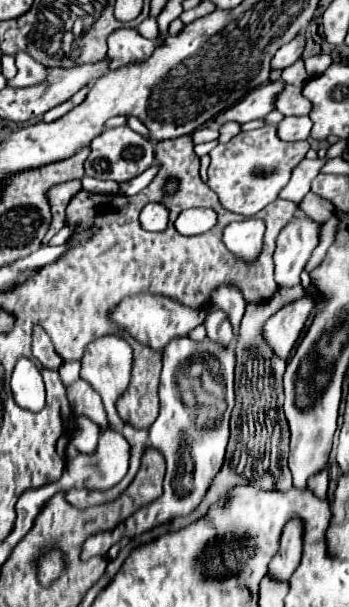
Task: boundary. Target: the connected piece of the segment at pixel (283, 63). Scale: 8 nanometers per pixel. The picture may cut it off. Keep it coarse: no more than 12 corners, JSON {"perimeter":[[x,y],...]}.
{"perimeter":[[305,36],[277,50],[271,68],[287,68],[305,50]]}

